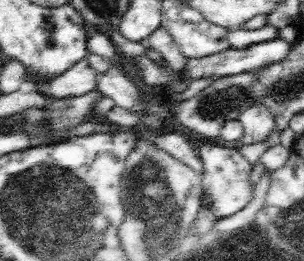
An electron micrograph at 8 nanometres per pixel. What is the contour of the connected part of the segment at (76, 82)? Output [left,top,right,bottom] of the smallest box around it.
[26,58,97,100]

